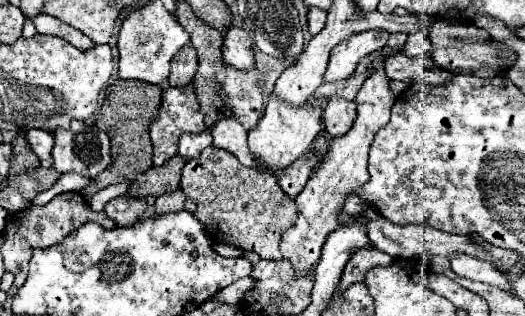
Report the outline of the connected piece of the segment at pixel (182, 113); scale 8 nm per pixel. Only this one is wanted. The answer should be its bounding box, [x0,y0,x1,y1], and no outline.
[150,84,204,166]

